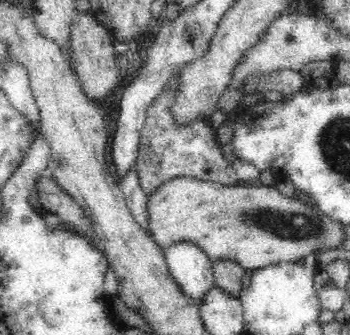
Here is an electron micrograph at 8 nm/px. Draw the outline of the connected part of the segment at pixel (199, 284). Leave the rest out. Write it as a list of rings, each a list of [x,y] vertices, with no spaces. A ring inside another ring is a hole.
[[[178,241],[163,250],[168,270],[181,291],[198,306],[205,293],[214,287],[213,261],[197,244]]]

